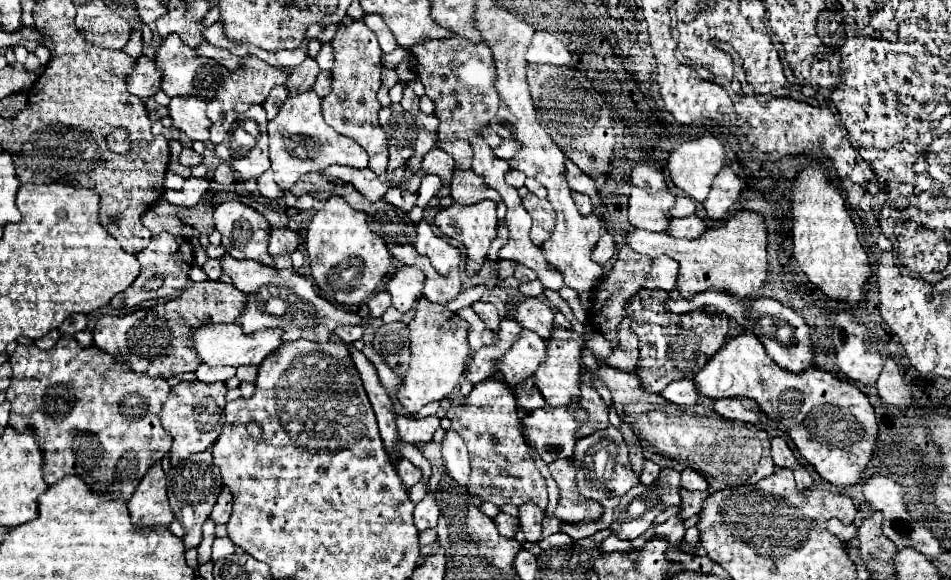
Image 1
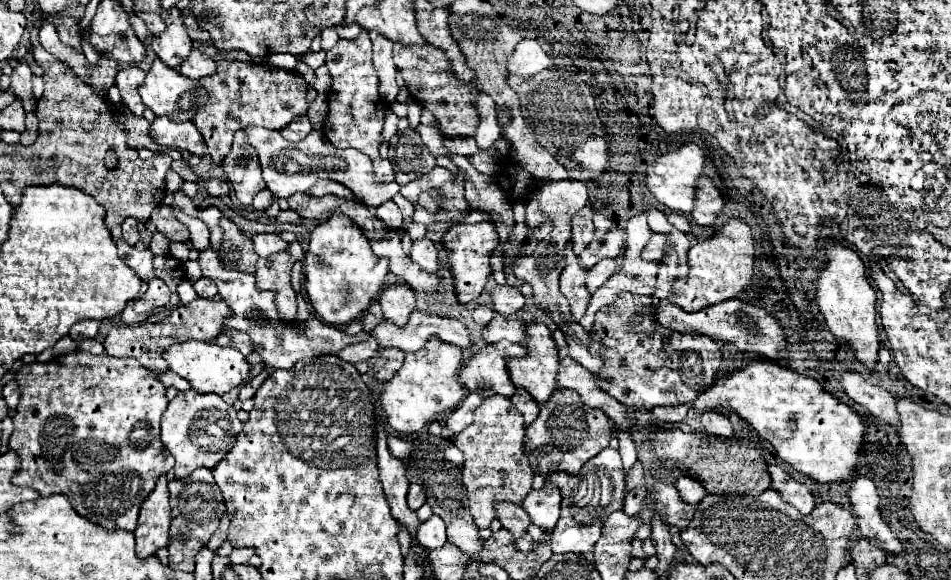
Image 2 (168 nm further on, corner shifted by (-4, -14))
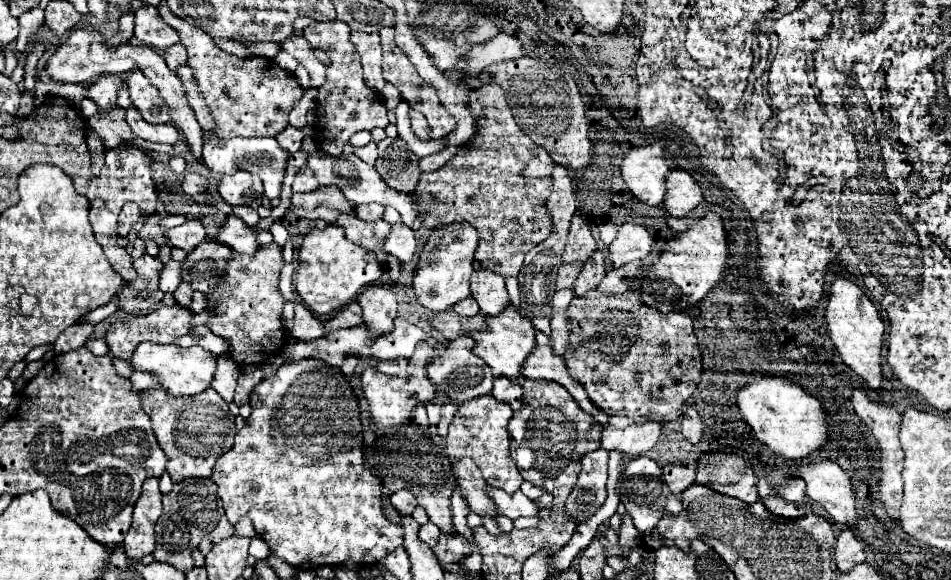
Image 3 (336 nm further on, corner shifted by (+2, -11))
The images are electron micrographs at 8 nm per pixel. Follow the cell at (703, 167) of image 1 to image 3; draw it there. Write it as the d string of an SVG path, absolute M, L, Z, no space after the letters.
M664 141L642 147L632 147L622 163L622 179L628 191L646 205L662 205L666 177L672 171Z

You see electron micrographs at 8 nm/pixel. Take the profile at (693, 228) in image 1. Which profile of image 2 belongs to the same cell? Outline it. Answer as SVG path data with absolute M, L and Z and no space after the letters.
M652 234L650 242L646 242L646 246L642 250L642 258L644 260L660 260L664 256L664 244L666 244L666 238L662 234Z

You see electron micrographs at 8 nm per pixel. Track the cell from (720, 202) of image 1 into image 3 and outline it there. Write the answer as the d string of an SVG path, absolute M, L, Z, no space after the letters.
M682 169L670 171L664 207L666 207L666 211L672 217L686 217L686 215L690 215L702 201L704 201L702 189L692 179L690 173L686 173Z

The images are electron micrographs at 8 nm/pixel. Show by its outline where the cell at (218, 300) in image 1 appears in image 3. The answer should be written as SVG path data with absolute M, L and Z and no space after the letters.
M172 305L172 307L160 307L156 311L152 311L150 315L144 317L130 317L130 319L116 319L108 331L106 331L106 343L108 349L114 357L118 359L130 359L138 347L140 341L176 341L178 337L184 337L190 333L192 329L192 319L194 319L194 311L190 307L182 307L182 305Z

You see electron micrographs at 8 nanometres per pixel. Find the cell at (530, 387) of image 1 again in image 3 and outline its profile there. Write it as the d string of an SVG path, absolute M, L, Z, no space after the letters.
M498 377L496 383L494 383L494 389L492 389L492 395L504 403L508 403L514 411L520 411L522 407L522 387L518 383L512 383L510 379L504 379L504 377Z

